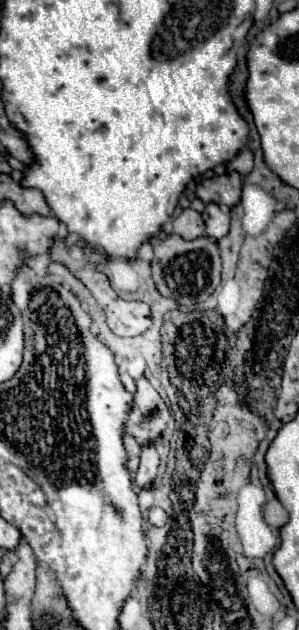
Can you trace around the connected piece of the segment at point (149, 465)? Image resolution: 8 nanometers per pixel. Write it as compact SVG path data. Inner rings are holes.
M155 445L143 447L141 449L141 463L139 463L139 469L133 477L135 487L139 487L139 489L147 487L155 479L157 467L159 467L159 457L157 457L157 451L155 451Z

